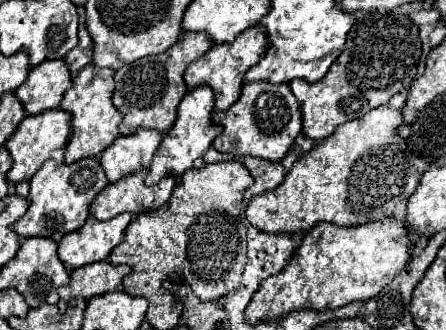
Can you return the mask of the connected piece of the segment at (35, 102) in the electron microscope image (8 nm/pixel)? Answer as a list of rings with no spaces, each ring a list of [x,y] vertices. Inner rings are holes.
[[[64,58],[46,60],[36,68],[30,68],[26,82],[16,90],[28,114],[40,114],[44,110],[58,108],[64,92],[72,86],[70,68]]]

